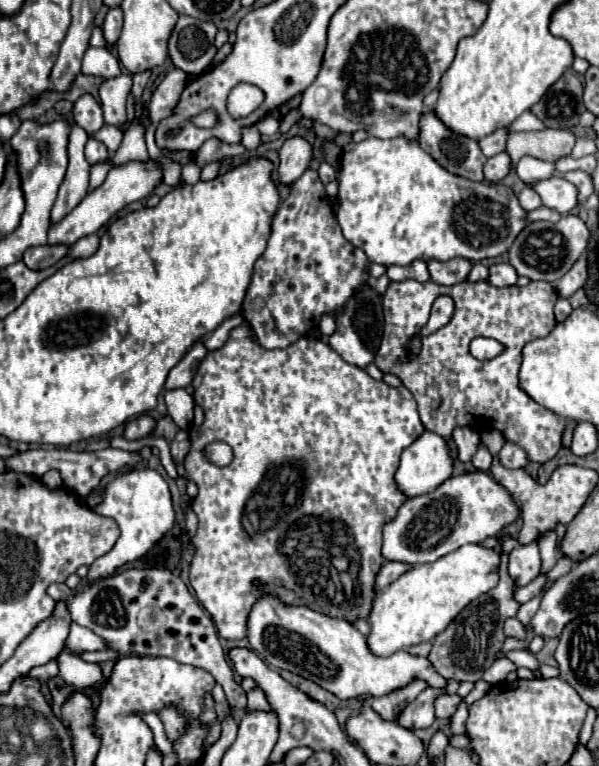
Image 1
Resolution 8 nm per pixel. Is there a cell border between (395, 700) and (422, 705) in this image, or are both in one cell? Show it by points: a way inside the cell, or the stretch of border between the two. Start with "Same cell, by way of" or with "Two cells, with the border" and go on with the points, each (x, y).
Two cells, with the border (396, 722), (401, 710), (405, 709), (406, 705), (412, 703), (429, 686)

